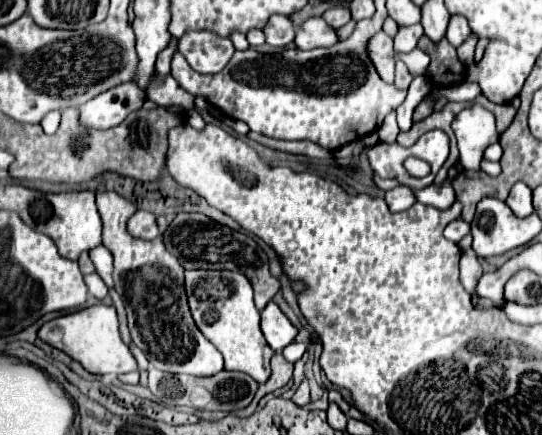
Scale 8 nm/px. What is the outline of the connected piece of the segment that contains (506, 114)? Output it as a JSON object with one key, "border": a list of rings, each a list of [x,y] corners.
{"border":[[[479,95],[477,97],[477,103],[481,103],[485,109],[489,109],[493,115],[495,115],[495,119],[497,119],[497,131],[499,133],[503,133],[509,125],[511,125],[511,121],[515,119],[515,109],[513,109],[513,105],[509,105],[509,103],[505,103],[505,105],[499,105],[499,103],[491,103],[491,101],[487,101],[487,97],[483,97],[483,95]]]}

